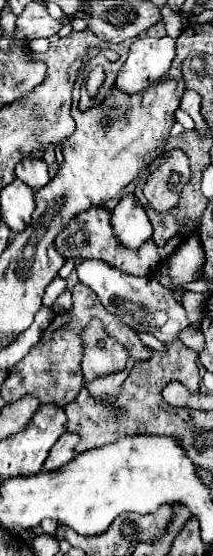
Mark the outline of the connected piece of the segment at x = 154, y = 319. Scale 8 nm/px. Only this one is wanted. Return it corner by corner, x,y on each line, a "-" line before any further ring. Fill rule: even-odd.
84,259
76,267
76,273
78,273
78,279
84,285
88,285
102,299
102,305
110,313
118,315
134,331
148,331
162,343
172,343
174,339
178,339
180,331
188,325
182,305
154,277
128,275
128,273
122,273
116,267
110,267
108,263
102,263
96,259

